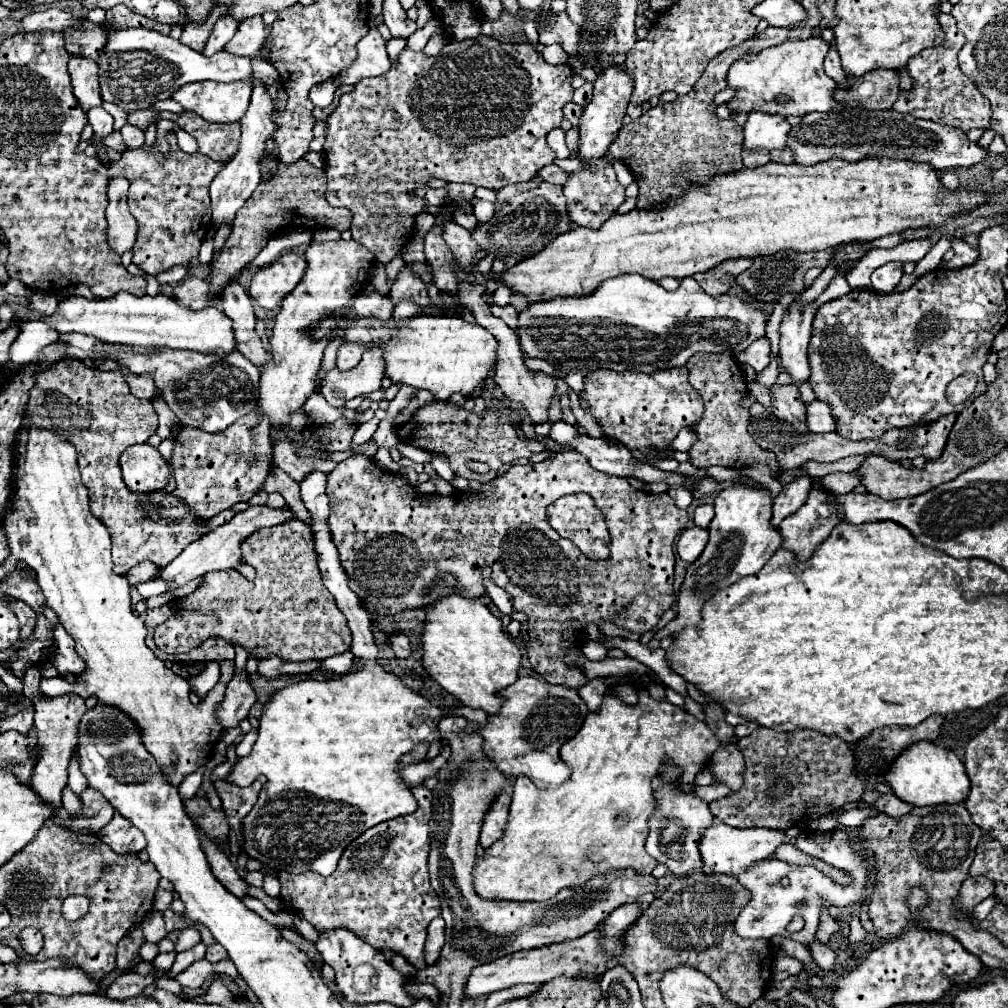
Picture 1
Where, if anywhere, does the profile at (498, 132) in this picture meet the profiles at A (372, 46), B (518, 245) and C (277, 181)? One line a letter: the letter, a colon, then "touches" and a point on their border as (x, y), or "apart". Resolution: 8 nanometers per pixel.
A: touches (375, 75)
B: touches (516, 183)
C: touches (335, 205)

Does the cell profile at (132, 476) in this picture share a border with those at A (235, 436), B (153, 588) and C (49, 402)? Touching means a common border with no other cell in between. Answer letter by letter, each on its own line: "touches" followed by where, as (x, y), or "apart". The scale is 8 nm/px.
A: touches (171, 467)
B: apart
C: touches (122, 474)

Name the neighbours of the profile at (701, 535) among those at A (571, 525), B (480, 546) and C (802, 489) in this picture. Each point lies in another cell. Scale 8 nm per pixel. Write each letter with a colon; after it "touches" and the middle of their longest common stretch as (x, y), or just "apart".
A: apart
B: touches (677, 539)
C: apart

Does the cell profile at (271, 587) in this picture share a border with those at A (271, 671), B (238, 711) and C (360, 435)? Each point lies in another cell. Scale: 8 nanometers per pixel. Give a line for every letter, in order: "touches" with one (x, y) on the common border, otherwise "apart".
A: touches (290, 661)
B: touches (242, 648)
C: apart

